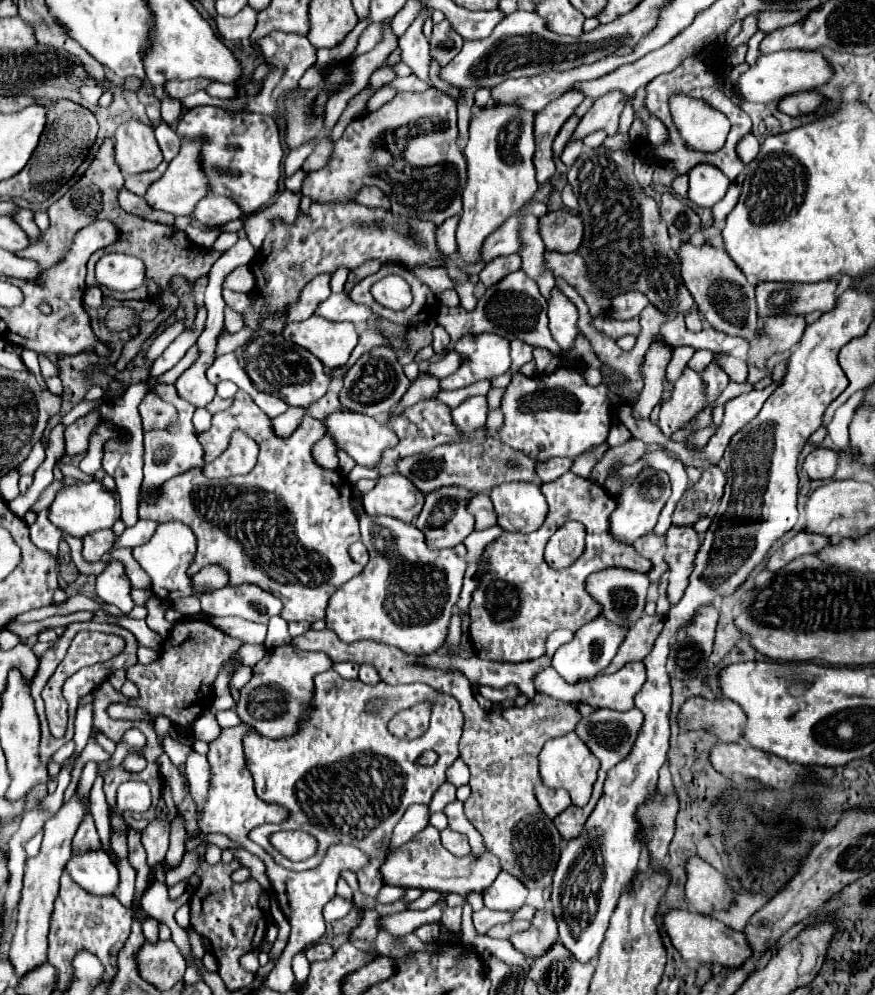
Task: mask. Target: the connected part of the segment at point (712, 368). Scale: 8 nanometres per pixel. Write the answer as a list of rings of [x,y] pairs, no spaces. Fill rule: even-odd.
[[[713,360],[703,372],[701,372],[701,380],[707,392],[707,406],[713,406],[719,398],[719,394],[725,390],[725,386],[729,384],[729,376],[717,366],[717,362]]]

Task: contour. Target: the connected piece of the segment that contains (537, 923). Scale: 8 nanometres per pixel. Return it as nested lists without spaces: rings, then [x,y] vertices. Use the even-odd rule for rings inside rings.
[[[537,910],[531,928],[527,932],[519,932],[511,936],[513,946],[523,952],[527,958],[537,958],[557,942],[557,924],[555,916],[549,910]]]

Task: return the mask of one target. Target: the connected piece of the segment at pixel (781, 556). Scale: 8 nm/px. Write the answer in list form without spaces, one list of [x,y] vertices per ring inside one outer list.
[[[799,532],[797,536],[793,536],[789,540],[789,544],[785,544],[779,552],[773,552],[773,556],[767,560],[767,570],[779,570],[783,568],[787,562],[803,556],[803,554],[815,554],[821,552],[827,544],[831,542],[831,538],[827,536],[819,536],[819,534],[809,534],[809,532]]]

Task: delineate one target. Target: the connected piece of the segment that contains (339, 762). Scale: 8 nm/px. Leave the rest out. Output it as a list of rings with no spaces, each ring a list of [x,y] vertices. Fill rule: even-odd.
[[[335,670],[315,676],[309,714],[299,722],[299,730],[293,736],[271,740],[249,730],[243,738],[247,768],[255,780],[255,794],[263,802],[279,804],[289,812],[285,822],[265,824],[249,832],[251,840],[261,848],[271,848],[267,838],[277,830],[305,830],[313,834],[319,840],[319,850],[305,862],[291,862],[271,848],[269,854],[273,860],[287,870],[315,868],[329,846],[337,842],[353,844],[370,857],[369,864],[356,873],[360,891],[377,896],[383,886],[379,866],[387,856],[387,840],[403,812],[411,804],[429,804],[435,790],[445,782],[445,770],[459,756],[457,744],[463,723],[458,701],[427,684],[389,686],[379,682],[369,686],[361,680],[345,680]],[[373,698],[385,698],[387,702],[377,714],[367,712],[367,704]],[[419,702],[431,702],[428,730],[417,740],[393,738],[388,730],[389,718]],[[425,750],[435,750],[439,764],[431,768],[415,766],[415,760]]]

